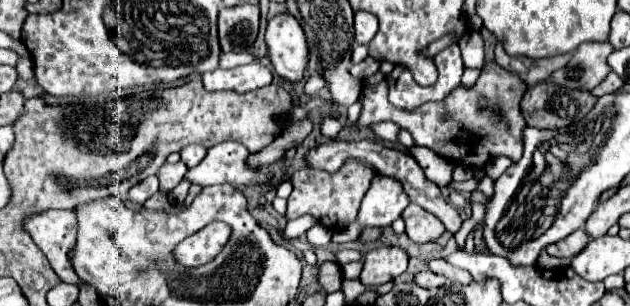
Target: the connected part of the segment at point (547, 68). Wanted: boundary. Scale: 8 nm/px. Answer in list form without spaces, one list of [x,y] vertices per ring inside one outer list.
[[[496,44],[496,62],[502,64],[502,68],[508,68],[522,76],[522,80],[528,86],[534,86],[542,80],[546,80],[554,70],[564,68],[570,62],[570,54],[564,56],[552,56],[552,58],[542,58],[542,60],[530,60],[530,58],[512,58],[504,52],[502,44]]]

